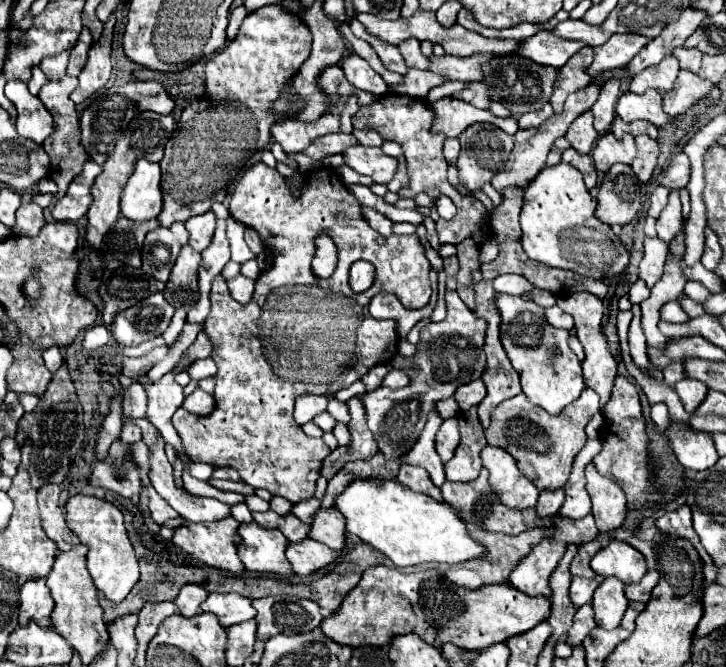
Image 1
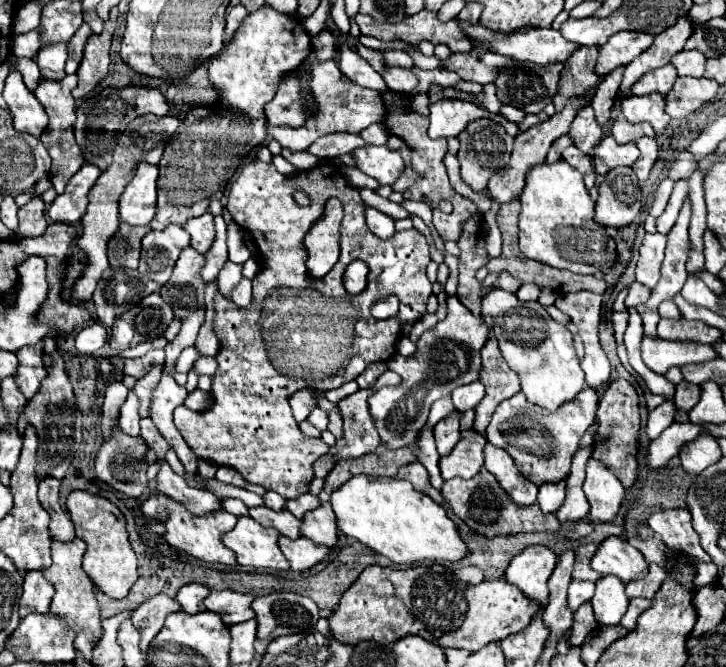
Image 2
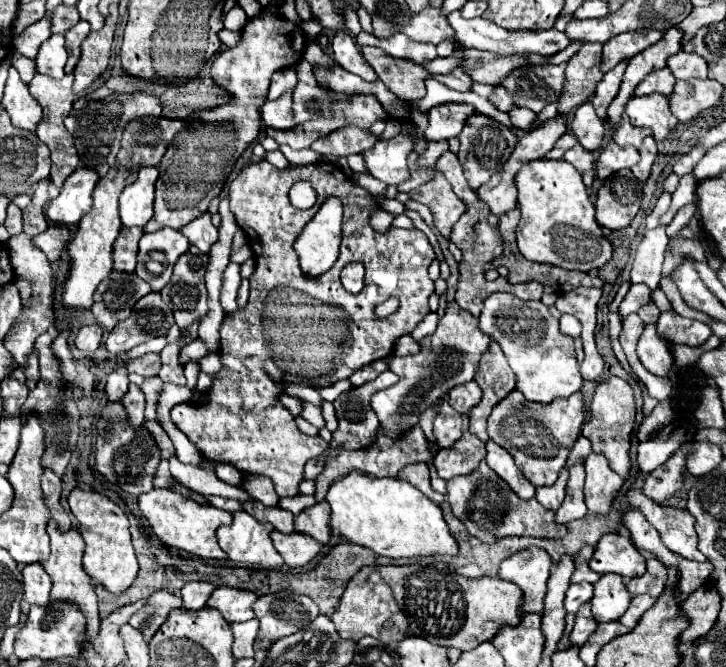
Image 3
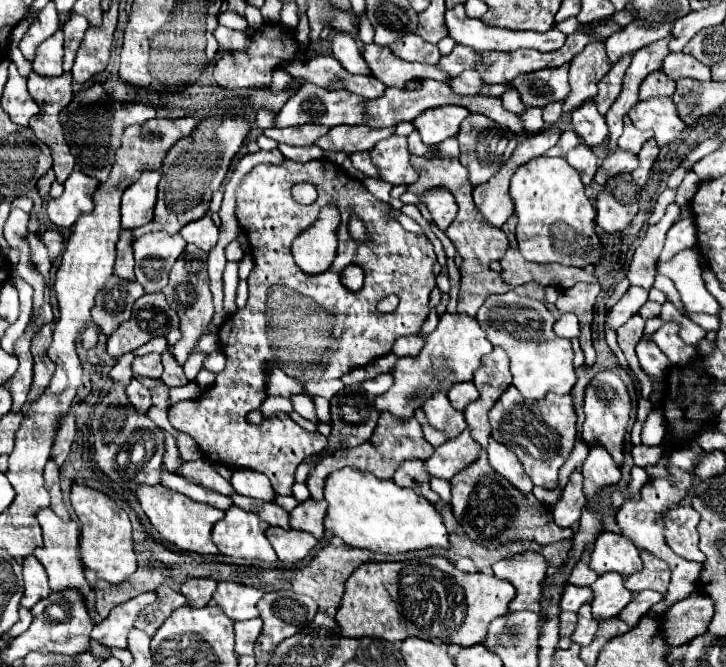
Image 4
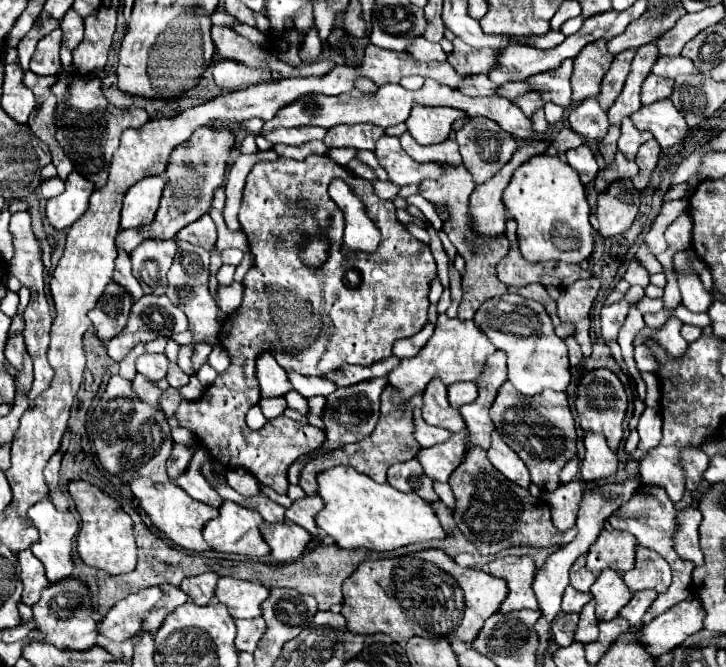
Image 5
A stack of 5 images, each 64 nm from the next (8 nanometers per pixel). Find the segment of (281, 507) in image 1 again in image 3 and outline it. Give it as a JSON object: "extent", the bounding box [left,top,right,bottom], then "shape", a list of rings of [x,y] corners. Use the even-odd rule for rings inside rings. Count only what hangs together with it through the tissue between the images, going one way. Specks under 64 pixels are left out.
{"extent":[244,476,278,506],"shape":[[[244,476],[244,490],[250,492],[258,502],[264,506],[278,506],[278,494],[268,478],[258,478],[258,476]]]}

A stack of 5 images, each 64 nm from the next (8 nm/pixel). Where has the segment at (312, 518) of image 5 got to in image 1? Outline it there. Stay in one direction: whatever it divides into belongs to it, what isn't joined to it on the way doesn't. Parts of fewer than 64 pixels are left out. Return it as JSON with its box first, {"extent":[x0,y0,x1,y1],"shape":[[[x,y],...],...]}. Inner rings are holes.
{"extent":[308,508,346,552],"shape":[[[320,508],[308,536],[340,552],[346,548],[346,520],[336,508],[332,510]]]}

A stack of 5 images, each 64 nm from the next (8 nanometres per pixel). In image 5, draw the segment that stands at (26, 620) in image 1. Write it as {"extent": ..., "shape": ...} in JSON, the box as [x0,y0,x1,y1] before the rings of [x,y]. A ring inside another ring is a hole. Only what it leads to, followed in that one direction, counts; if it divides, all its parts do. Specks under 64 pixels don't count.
{"extent":[18,550,48,606],"shape":[[[30,550],[20,552],[18,562],[20,562],[20,568],[22,568],[20,576],[22,576],[22,584],[24,584],[22,602],[26,606],[34,606],[40,600],[40,592],[48,586],[44,564]]]}

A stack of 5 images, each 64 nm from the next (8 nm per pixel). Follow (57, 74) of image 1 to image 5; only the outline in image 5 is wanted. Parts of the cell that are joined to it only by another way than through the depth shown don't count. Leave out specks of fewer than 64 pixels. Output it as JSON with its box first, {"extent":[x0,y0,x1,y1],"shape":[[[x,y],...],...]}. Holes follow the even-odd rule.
{"extent":[30,28,62,76],"shape":[[[60,28],[54,30],[52,34],[44,36],[38,46],[36,52],[32,56],[30,62],[30,70],[40,74],[40,76],[50,76],[50,74],[58,74],[60,72],[60,42],[62,42],[62,32]]]}

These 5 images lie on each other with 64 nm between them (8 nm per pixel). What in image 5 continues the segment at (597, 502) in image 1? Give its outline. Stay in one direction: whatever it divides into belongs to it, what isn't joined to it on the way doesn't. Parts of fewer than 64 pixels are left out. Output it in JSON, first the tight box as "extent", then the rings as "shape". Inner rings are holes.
{"extent":[580,434,618,482],"shape":[[[586,434],[584,448],[586,448],[586,452],[584,452],[584,460],[580,464],[580,476],[584,482],[594,482],[594,480],[616,474],[618,458],[604,442],[604,436]]]}

